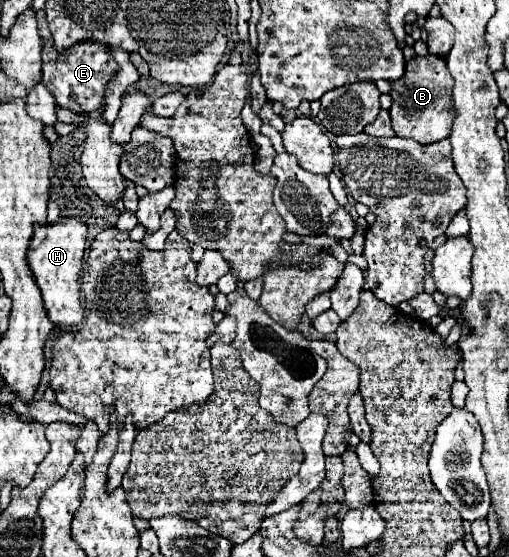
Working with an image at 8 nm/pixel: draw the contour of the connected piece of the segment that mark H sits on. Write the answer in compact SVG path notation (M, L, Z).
M60 217L54 225L36 225L30 245L28 245L28 267L34 281L42 291L42 301L48 319L60 327L68 329L80 325L84 319L84 309L80 305L80 275L82 275L82 257L86 247L86 225L76 217Z

